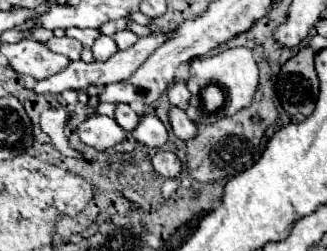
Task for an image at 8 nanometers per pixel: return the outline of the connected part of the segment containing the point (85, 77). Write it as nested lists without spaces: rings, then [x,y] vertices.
[[[174,31],[170,33],[152,33],[148,37],[140,37],[130,49],[124,49],[124,51],[118,51],[114,53],[108,61],[104,63],[98,63],[98,61],[92,61],[92,63],[84,63],[84,61],[72,61],[64,71],[48,77],[48,79],[42,79],[42,81],[36,81],[32,91],[38,93],[38,95],[56,95],[56,93],[62,93],[66,89],[84,89],[88,85],[96,85],[96,87],[102,87],[106,83],[114,83],[114,81],[122,81],[122,79],[128,79],[162,43],[166,43],[168,39],[172,39]]]

